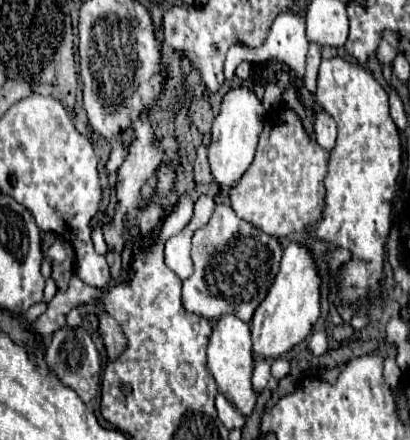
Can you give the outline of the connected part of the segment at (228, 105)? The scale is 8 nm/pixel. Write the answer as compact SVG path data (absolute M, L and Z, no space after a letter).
M246 83L232 85L224 93L218 113L214 117L214 123L212 123L212 143L208 147L210 167L212 167L212 175L218 187L234 185L250 167L256 145L258 145L258 137L264 127L264 119L266 119L264 105Z

